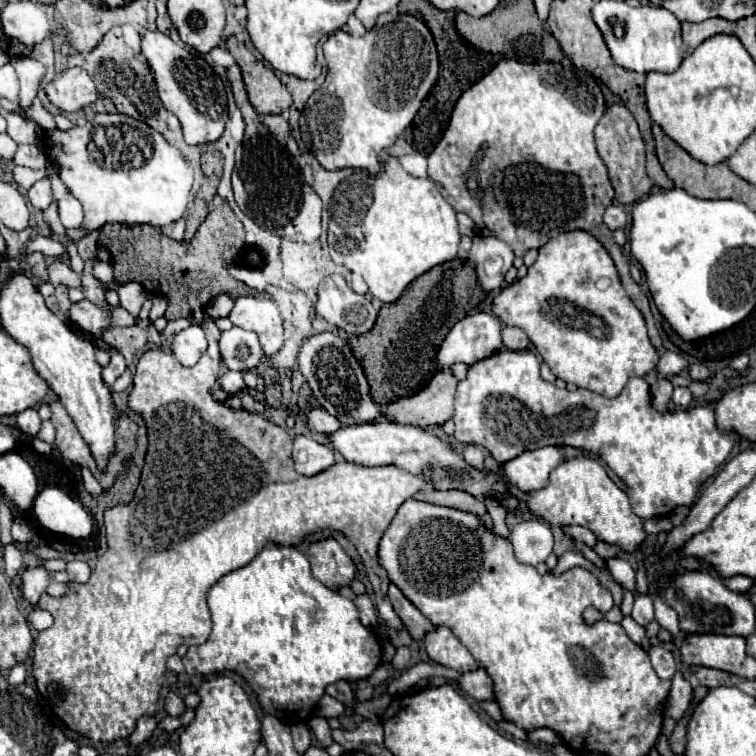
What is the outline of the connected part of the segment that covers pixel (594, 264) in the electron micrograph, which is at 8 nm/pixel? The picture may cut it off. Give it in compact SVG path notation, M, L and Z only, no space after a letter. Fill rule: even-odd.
M587 231L561 233L559 237L547 241L547 245L539 249L539 257L529 267L529 273L523 279L517 279L515 283L503 287L495 295L491 307L493 313L501 319L501 323L519 327L529 335L535 349L541 353L543 361L551 367L555 377L605 397L617 397L629 377L647 375L655 369L659 361L657 351L647 337L645 319L625 293L613 259L605 251L605 247Z

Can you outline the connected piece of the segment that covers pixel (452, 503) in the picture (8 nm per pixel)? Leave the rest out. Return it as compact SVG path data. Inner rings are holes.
M427 489L427 491L419 491L415 495L419 501L427 501L433 505L445 505L445 507L453 507L459 511L467 511L473 515L485 515L485 503L475 499L473 495L465 493L465 491L437 491L437 489Z

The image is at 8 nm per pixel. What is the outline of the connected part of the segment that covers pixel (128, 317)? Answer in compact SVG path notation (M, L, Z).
M111 306L111 327L127 327L135 324L136 317L130 314L127 310L121 306Z

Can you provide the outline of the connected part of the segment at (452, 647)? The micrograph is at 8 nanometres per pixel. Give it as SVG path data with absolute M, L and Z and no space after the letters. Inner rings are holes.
M443 625L435 627L433 631L425 633L423 641L425 641L427 655L443 667L451 667L461 673L473 671L479 667L479 663L473 659L469 649L461 645L461 641L451 633L449 627L443 627Z

